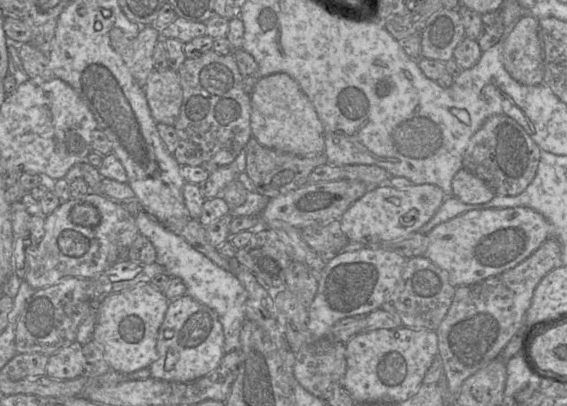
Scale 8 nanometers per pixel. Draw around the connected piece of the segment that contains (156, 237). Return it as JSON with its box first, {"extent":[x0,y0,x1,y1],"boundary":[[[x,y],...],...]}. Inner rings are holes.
{"extent":[135,211,246,353],"boundary":[[[140,211],[135,216],[135,223],[139,230],[139,234],[147,237],[153,244],[156,251],[155,263],[160,264],[166,270],[166,274],[171,277],[180,278],[186,286],[186,294],[200,303],[208,306],[214,310],[219,318],[223,327],[224,333],[224,353],[229,353],[234,350],[240,349],[240,332],[245,318],[245,301],[246,290],[238,280],[238,278],[231,272],[226,271],[209,258],[195,250],[185,239],[167,230],[161,222],[147,214],[145,211]]]}

